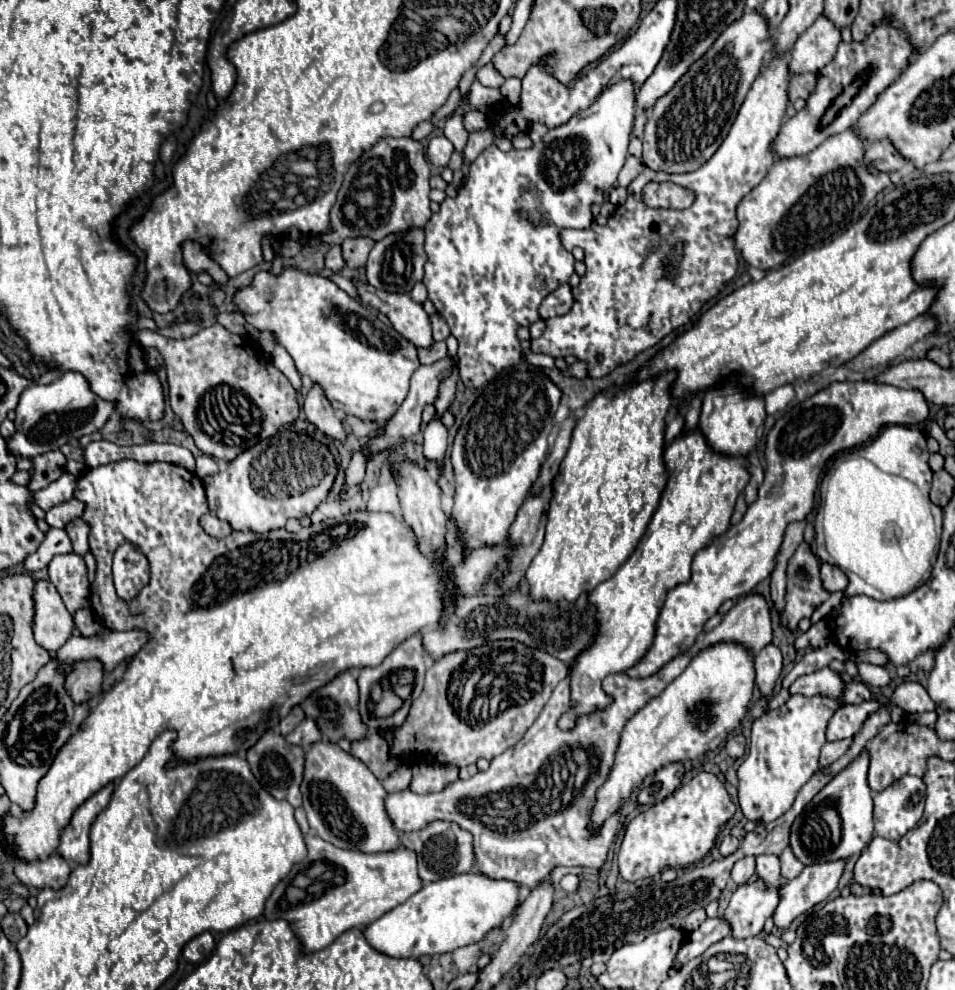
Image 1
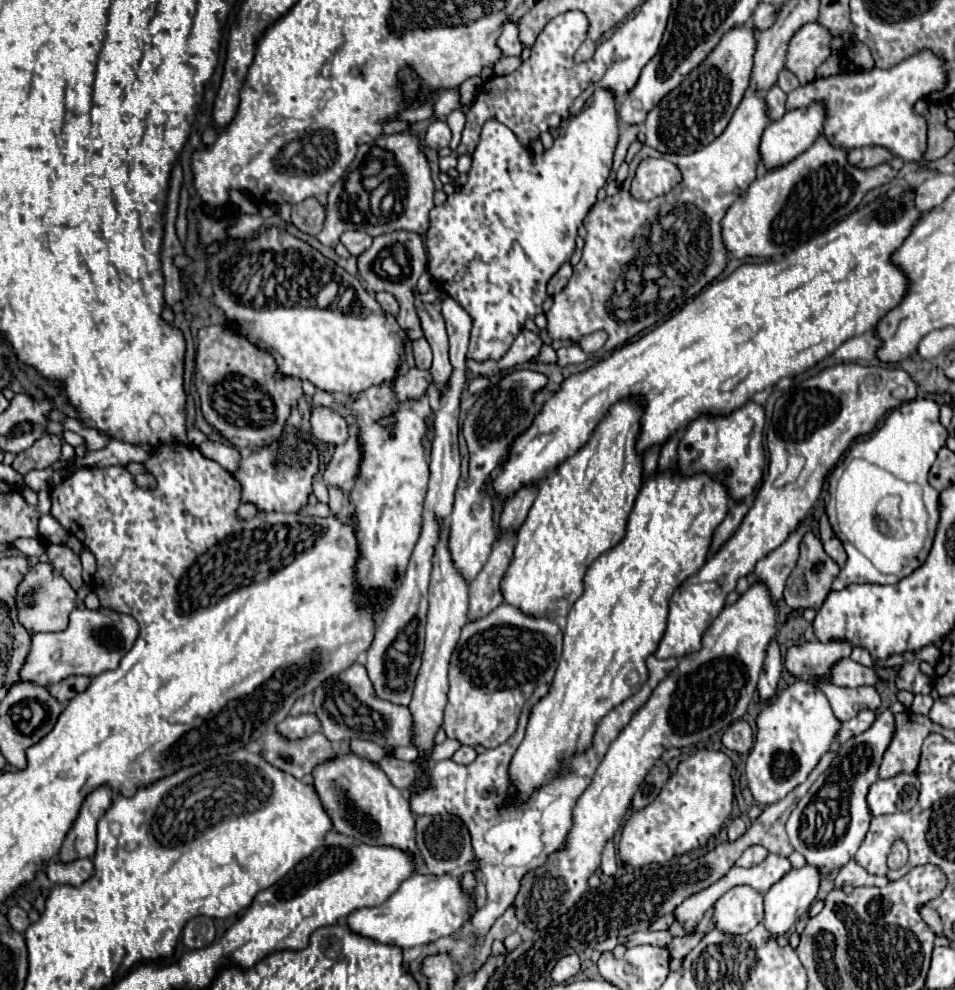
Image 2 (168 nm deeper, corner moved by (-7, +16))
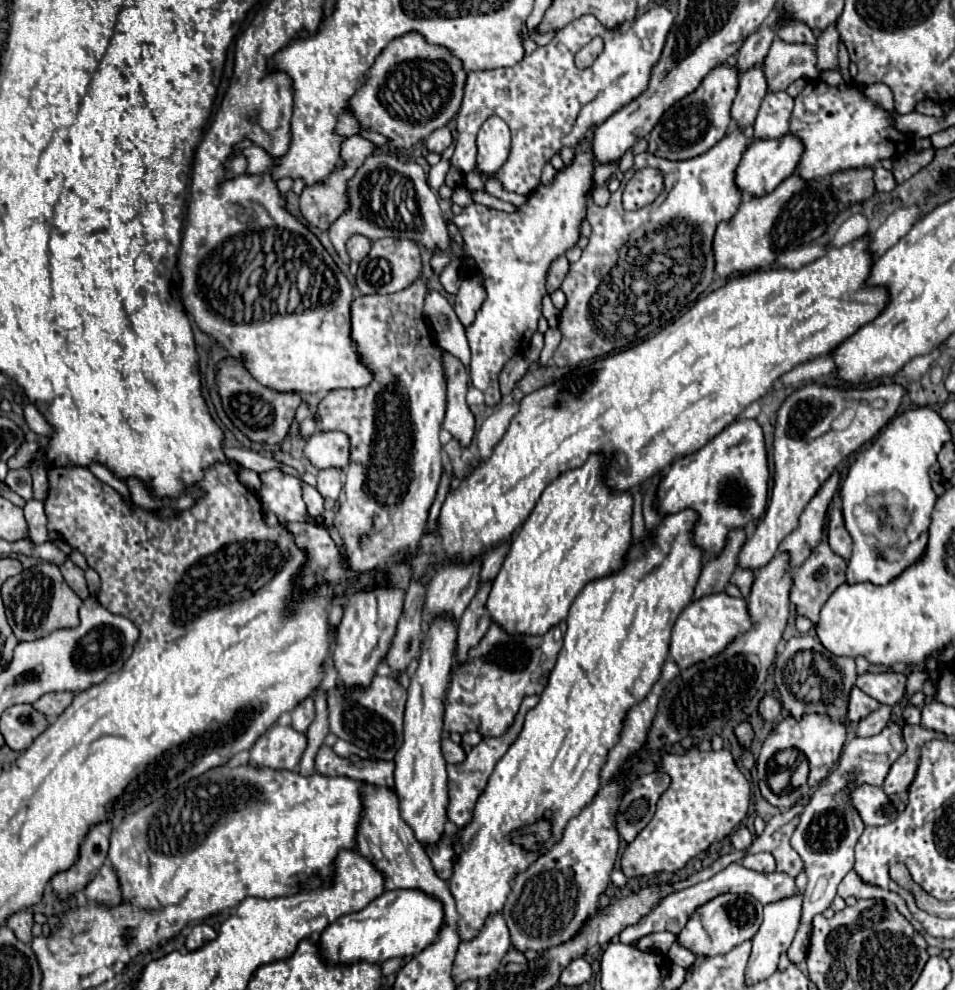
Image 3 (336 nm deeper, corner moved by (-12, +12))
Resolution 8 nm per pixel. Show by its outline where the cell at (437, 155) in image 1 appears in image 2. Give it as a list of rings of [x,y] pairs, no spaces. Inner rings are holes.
[[[434,120],[428,126],[428,132],[424,136],[424,142],[432,150],[446,148],[450,144],[450,128],[448,128],[448,124],[446,122],[440,122],[440,120]]]

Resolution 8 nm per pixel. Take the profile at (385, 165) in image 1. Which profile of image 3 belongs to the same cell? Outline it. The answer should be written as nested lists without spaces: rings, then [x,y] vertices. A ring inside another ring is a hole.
[[[379,152],[365,158],[357,168],[353,178],[347,180],[347,208],[331,224],[329,240],[335,246],[339,258],[349,265],[345,242],[353,234],[367,236],[371,242],[391,236],[391,238],[411,238],[425,248],[447,248],[449,232],[445,218],[441,214],[437,194],[427,184],[427,174],[417,162],[403,160],[397,154]]]

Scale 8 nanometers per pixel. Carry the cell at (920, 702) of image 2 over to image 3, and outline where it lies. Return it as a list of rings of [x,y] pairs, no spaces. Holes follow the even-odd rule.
[[[907,706],[903,710],[903,718],[899,722],[901,724],[919,724],[921,722],[921,710],[915,706]]]

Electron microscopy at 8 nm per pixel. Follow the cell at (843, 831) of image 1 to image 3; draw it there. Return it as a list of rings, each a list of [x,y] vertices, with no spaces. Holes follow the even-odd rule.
[[[891,722],[881,734],[869,736],[869,738],[853,738],[845,744],[843,754],[839,758],[839,764],[829,772],[829,776],[823,780],[823,784],[815,790],[811,796],[811,802],[801,814],[799,826],[795,828],[791,836],[791,846],[797,850],[801,860],[805,862],[807,872],[807,888],[803,898],[803,918],[799,932],[793,938],[793,944],[789,946],[787,954],[791,962],[801,962],[807,956],[807,944],[811,936],[811,920],[815,914],[821,914],[825,908],[829,908],[831,900],[835,898],[837,886],[843,880],[843,876],[853,870],[855,864],[855,844],[859,836],[865,830],[865,824],[859,816],[859,812],[851,804],[851,790],[863,784],[881,786],[891,764],[905,752],[905,740],[901,734],[901,726],[897,722]]]

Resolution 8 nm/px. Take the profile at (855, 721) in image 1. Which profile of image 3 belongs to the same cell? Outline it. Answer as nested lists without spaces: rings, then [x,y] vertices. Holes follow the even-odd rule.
[[[853,688],[851,690],[851,696],[849,696],[849,706],[847,706],[847,720],[851,724],[857,724],[861,718],[865,718],[867,714],[871,714],[873,710],[877,710],[881,704],[867,696],[865,692],[861,692],[859,688]]]

